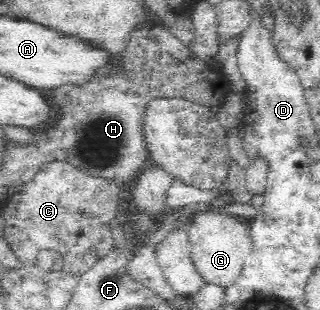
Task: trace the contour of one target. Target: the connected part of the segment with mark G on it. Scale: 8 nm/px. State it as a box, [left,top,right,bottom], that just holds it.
[186,211,253,287]

